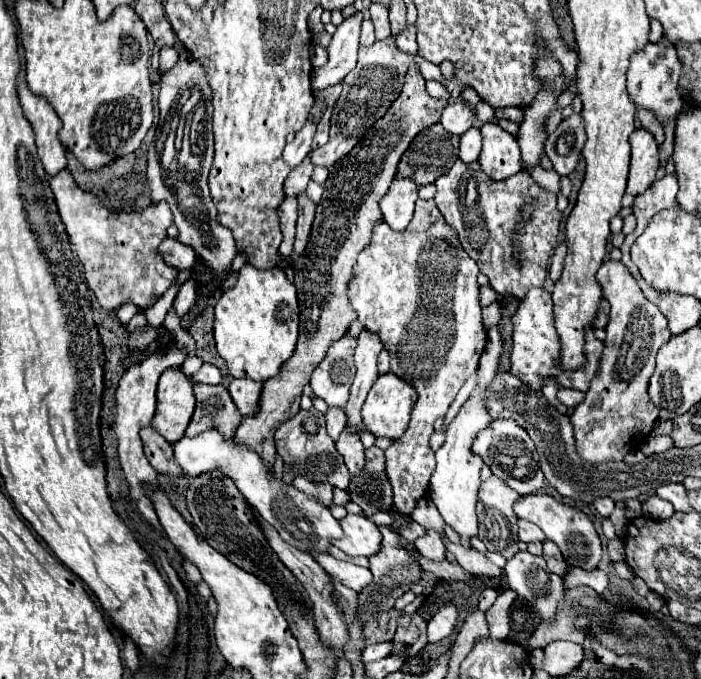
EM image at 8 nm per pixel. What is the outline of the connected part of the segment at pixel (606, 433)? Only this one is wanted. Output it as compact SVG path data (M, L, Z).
M606 260L596 280L602 286L602 296L610 302L606 342L598 374L594 382L590 382L584 402L574 408L570 422L574 426L576 450L586 462L622 462L626 452L638 446L638 436L640 444L644 442L658 418L658 408L648 396L648 380L654 372L658 348L666 344L672 334L662 312L644 298L638 282L622 262Z

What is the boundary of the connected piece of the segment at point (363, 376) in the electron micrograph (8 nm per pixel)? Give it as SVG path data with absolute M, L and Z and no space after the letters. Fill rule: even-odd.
M362 330L358 336L356 352L354 352L354 364L356 364L356 378L350 390L350 400L346 404L346 416L348 416L348 426L352 430L362 430L362 416L360 408L366 400L368 390L378 378L378 368L376 368L376 358L382 350L382 342L378 334L370 330Z

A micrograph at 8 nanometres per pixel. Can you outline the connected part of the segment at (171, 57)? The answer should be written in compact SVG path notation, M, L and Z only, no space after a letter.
M162 48L160 50L160 72L170 70L178 62L178 52L174 48Z

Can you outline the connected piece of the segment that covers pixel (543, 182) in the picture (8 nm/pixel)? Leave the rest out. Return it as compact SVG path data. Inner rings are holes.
M538 166L538 170L534 170L532 178L534 178L542 188L558 194L558 190L560 190L560 176L558 176L554 170L544 170L542 166Z

